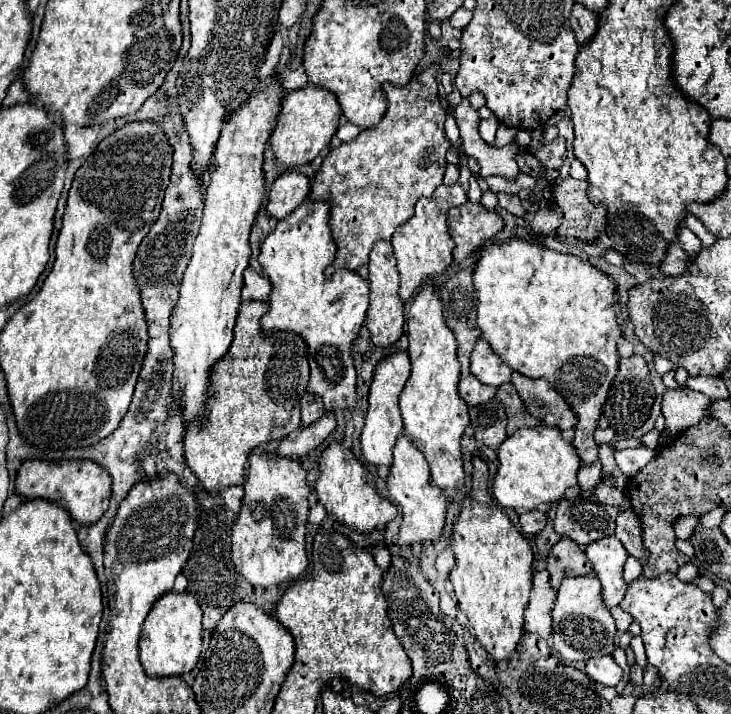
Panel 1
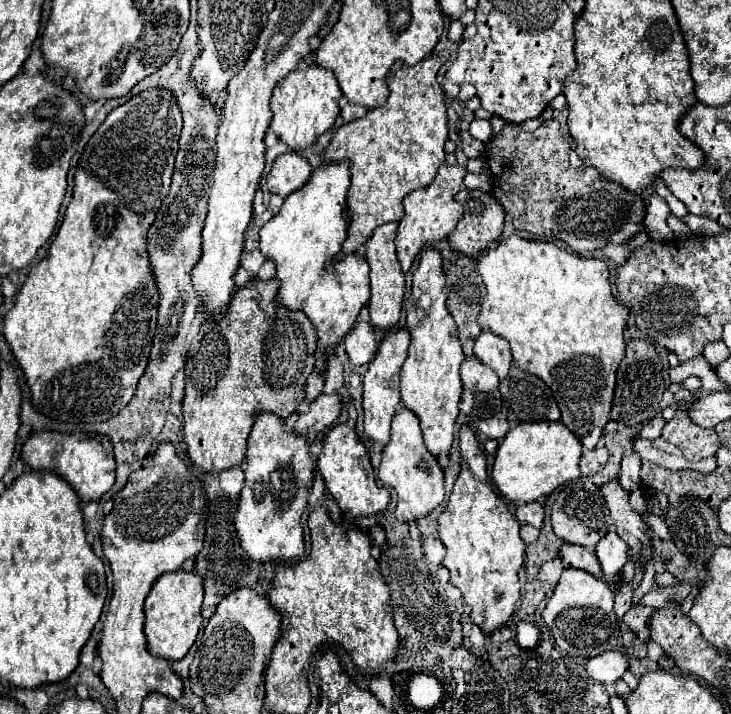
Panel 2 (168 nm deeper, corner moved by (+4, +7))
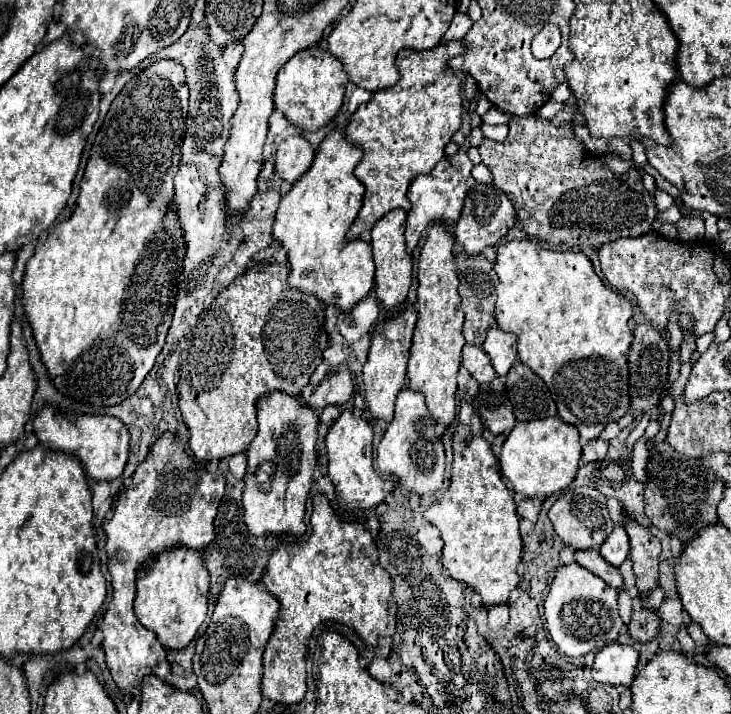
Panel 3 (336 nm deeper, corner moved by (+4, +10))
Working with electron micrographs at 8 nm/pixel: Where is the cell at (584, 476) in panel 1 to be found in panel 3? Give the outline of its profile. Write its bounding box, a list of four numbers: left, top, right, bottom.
[582,440,608,462]

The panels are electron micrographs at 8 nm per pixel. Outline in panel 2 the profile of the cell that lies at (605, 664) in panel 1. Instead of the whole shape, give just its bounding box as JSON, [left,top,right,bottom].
[586,651,628,685]

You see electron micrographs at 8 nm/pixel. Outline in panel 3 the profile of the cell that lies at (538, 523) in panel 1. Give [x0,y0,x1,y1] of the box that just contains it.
[518,498,542,522]

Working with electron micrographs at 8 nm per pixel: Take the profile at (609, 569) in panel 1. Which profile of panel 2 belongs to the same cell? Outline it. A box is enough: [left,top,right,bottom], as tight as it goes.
[596,533,628,577]

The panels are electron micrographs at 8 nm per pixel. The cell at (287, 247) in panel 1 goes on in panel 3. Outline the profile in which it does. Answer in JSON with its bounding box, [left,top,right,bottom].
[272,130,374,312]

